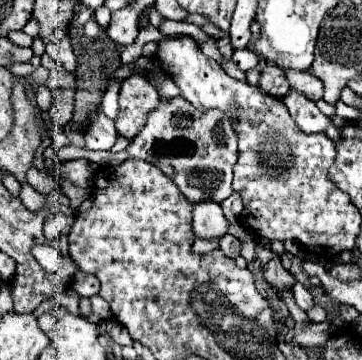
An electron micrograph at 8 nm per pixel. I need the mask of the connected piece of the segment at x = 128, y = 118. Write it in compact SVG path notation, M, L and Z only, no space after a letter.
M132 75L120 87L120 113L116 117L116 131L134 139L146 125L150 111L158 109L158 91L140 75Z

